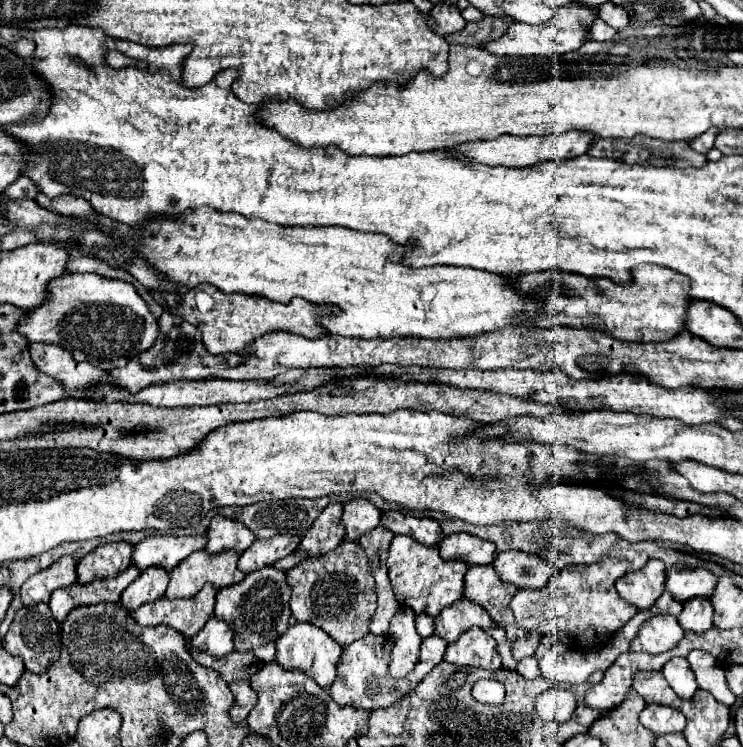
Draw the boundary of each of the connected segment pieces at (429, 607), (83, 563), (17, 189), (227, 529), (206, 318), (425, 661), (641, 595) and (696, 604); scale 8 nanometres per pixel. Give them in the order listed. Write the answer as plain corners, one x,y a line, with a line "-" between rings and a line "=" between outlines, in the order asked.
394,536
388,556
388,572
394,586
396,600
412,608
416,614
438,616
442,608
462,598
464,574
468,566
460,560
442,560
438,546
422,546
410,536
=
114,542
94,548
78,562
78,584
116,576
132,564
132,550
134,546
128,542
=
21,176
6,188
4,194
12,199
34,199
38,194
38,189
36,188
36,184
34,184
34,182
32,182
29,178
=
214,516
210,522
210,528
208,528
206,550
210,554
218,554
218,552
224,552
230,548
244,552
254,540
256,540
256,536
252,532
248,532
248,526
242,524
240,520
=
202,284
200,290
214,298
214,308
210,312
200,312
196,308
196,302
194,302
196,290
186,292
178,302
178,306
168,308
168,312
194,324
202,332
202,342
210,354
226,354
226,352
242,354
244,348
254,338
272,330
284,330
306,338
316,338
324,334
324,330
318,326
320,310
312,308
312,304
308,304
306,300
292,300
292,304
286,306
286,304
272,304
272,300
260,300
260,296
224,296
222,292
216,292
216,288
206,284
=
368,634
360,640
356,640
356,642
352,642
350,646
344,646
344,652
342,652
342,658
340,658
340,664
338,664
338,672
336,672
336,680
330,688
330,696
334,698
334,702
338,702
342,706
348,704
348,706
354,706
354,708
364,708
364,710
388,708
396,700
406,696
410,690
414,690
418,686
418,682
422,682
422,678
426,674
430,674
430,670
438,662
442,662
446,646
448,646
446,640
440,640
438,636
424,638
414,670
408,676
404,676
400,680
394,680
394,678
388,676
392,638
388,634
384,634
384,636
=
648,560
648,564
636,572
624,574
616,580
618,594
634,604
638,610
652,608
656,598
664,592
666,570
660,560
=
692,598
684,602
684,610
678,614
678,624
684,630
702,634
712,628
712,604
710,598

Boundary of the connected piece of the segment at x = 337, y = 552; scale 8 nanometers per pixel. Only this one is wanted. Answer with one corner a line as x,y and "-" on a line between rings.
342,540
332,552
306,558
298,566
290,568
286,572
286,578
288,578
288,584
292,588
292,598
290,598
292,616
298,622
316,624
318,628
328,632
338,642
340,642
340,634
368,634
370,632
370,620
376,612
376,588
374,588
370,560
358,542

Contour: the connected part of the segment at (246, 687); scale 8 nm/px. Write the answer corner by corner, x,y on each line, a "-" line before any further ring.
236,680
236,682
230,682
228,686
234,694
234,706
230,708
230,718
234,724
242,724
250,714
250,710
254,708
254,704
258,702
258,696
252,690
250,680

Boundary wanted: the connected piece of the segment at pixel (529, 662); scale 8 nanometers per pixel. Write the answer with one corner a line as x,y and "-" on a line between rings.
534,656
530,658
522,658
518,662
518,668
516,668
524,678
538,678
540,676
540,668
538,668
538,662

